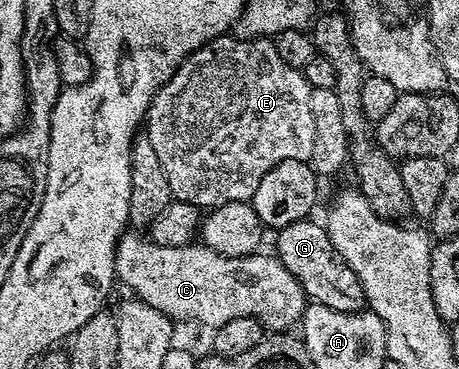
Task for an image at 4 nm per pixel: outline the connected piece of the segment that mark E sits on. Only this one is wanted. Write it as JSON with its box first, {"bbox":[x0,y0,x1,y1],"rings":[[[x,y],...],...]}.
{"bbox":[146,36,314,208],"rings":[[[225,36],[210,40],[202,48],[194,51],[176,69],[174,76],[170,76],[168,83],[156,92],[146,115],[146,133],[150,144],[154,144],[154,152],[158,156],[158,160],[162,160],[166,180],[170,180],[173,199],[177,202],[189,202],[201,208],[215,208],[231,202],[251,202],[262,176],[266,176],[266,172],[270,172],[270,168],[274,168],[274,164],[282,164],[282,160],[308,162],[314,152],[314,115],[310,109],[312,89],[312,85],[304,79],[304,71],[290,68],[290,64],[286,64],[286,60],[282,60],[282,56],[278,56],[275,41],[270,38]]]}

